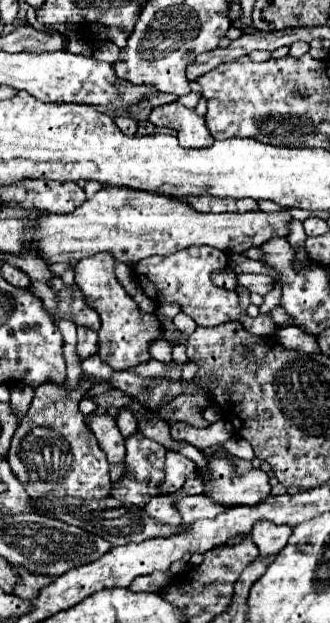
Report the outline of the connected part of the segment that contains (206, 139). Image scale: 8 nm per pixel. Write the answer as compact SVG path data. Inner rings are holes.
M178 101L160 105L152 109L150 121L154 125L172 127L178 131L178 141L182 147L208 147L214 143L214 137L210 135L204 117L198 117L194 109L186 109Z

